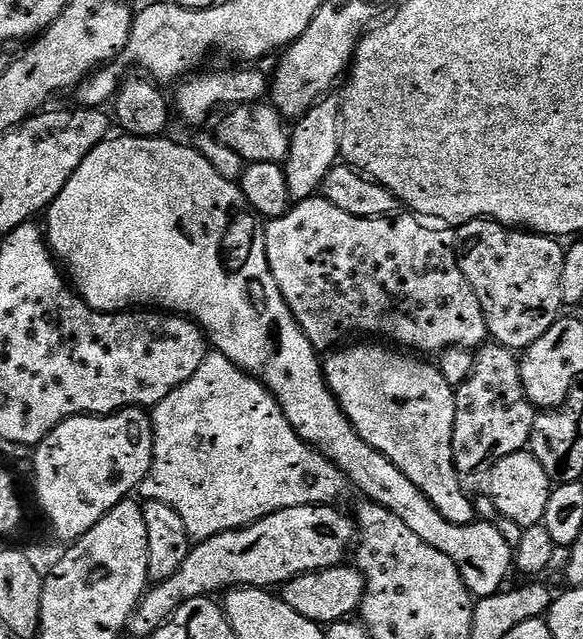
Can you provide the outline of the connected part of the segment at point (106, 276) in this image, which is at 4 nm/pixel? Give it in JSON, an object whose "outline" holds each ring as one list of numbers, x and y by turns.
{"outline":[[111,136,107,141,97,144,97,148,93,148,93,152,89,152,89,156,85,156,85,160,81,160,81,168,77,168,77,172,73,172,73,176,69,176,69,184,65,184,65,188,61,188,61,196,57,196,57,200,53,200,53,204,45,211,47,247,55,255,56,262,65,271,75,293,82,298,86,306,100,310,102,314,127,312,132,308,154,308,159,312,170,312,176,316,190,318,203,329,203,333,207,335,208,343,218,353,225,355,234,366,238,366,240,370,244,370,246,374,266,386,267,391,277,400,281,412,285,412,285,420,289,420,293,432,297,432,297,436,301,436,303,442,326,456,342,472,344,479,350,485,352,482,363,493,362,497,366,501,376,502,380,510,392,510,397,516,397,520,401,520,405,524,405,531,408,535,421,536,421,540,431,542,433,538,431,522,442,523,443,517,437,512,437,508,433,508,433,504,419,491,417,486,401,472,401,468,397,468,384,454,377,452,377,448,373,448,369,444,365,444,365,440,361,440,361,436,355,431,353,424,340,408,339,401,333,396,327,378,323,374,323,362,315,345,307,339,305,332,297,324,289,304,285,304,285,300,281,296,281,288,277,288,277,280,273,280,273,272,269,268,269,260,265,252,265,240,260,219,249,209,243,191,236,183,220,176,213,169,213,164,209,164,209,160,205,160,205,156,201,156,195,151,194,145,182,146,179,142,170,142,170,137,167,136,157,138,120,137]]}

